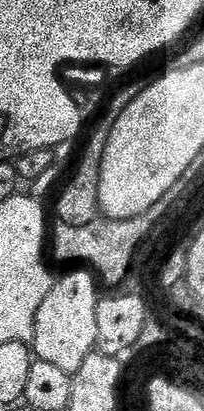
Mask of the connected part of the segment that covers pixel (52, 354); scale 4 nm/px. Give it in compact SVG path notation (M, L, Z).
M73 271L54 284L53 290L43 299L35 315L33 340L31 348L36 360L52 363L70 375L83 367L83 359L95 352L97 336L95 335L95 311L99 300L98 282L89 271Z

